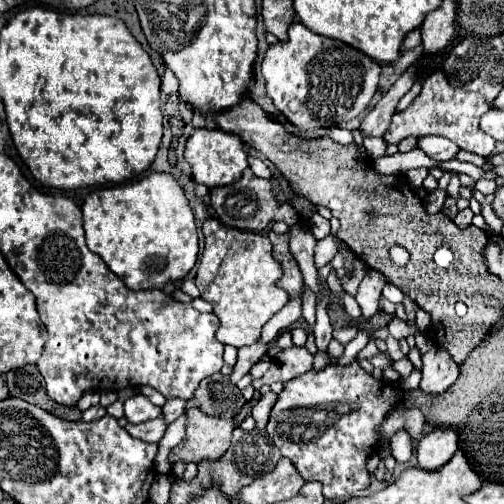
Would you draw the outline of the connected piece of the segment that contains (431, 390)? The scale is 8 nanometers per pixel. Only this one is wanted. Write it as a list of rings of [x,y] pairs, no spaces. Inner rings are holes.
[[[432,348],[428,354],[422,356],[424,374],[418,388],[426,394],[442,394],[448,386],[452,386],[458,378],[460,366],[448,356],[442,348]]]

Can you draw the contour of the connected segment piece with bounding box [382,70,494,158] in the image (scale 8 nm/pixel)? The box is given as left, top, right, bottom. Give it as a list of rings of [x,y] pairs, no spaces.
[[[442,70],[432,72],[424,84],[420,94],[412,100],[412,104],[404,110],[392,116],[392,124],[388,126],[388,130],[384,132],[384,142],[386,144],[398,144],[400,140],[408,138],[408,136],[444,136],[444,138],[452,138],[454,142],[458,142],[458,146],[466,152],[474,152],[478,156],[488,156],[494,150],[494,140],[484,134],[480,130],[480,118],[492,108],[490,102],[484,100],[484,96],[478,96],[478,92],[466,92],[462,88],[454,88],[450,86],[450,82],[446,80],[446,74]]]

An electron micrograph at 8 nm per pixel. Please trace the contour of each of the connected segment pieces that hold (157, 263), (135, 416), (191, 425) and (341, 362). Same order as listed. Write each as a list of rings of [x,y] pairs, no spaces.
[[[148,174],[138,182],[106,186],[90,192],[82,206],[86,246],[98,254],[130,290],[162,290],[168,282],[180,282],[198,260],[198,234],[194,214],[184,190],[170,174]]]
[[[136,394],[136,396],[130,396],[126,402],[124,402],[124,412],[126,412],[126,418],[130,424],[142,424],[146,420],[152,420],[156,416],[160,416],[160,408],[154,406],[146,396],[142,394]]]
[[[200,408],[188,410],[188,424],[184,440],[170,452],[170,464],[176,462],[194,462],[216,460],[220,458],[232,440],[234,420],[214,418],[204,414]]]
[[[358,332],[356,334],[356,338],[352,340],[352,342],[348,342],[346,344],[346,348],[344,348],[344,354],[338,358],[338,362],[336,362],[336,366],[348,366],[348,364],[352,364],[354,360],[356,360],[356,356],[358,356],[358,352],[368,344],[368,334],[364,334],[364,332]]]

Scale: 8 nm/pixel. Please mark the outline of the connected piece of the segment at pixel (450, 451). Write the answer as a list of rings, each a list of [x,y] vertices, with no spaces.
[[[434,428],[418,442],[418,468],[434,472],[450,462],[458,450],[458,432],[454,428]]]

